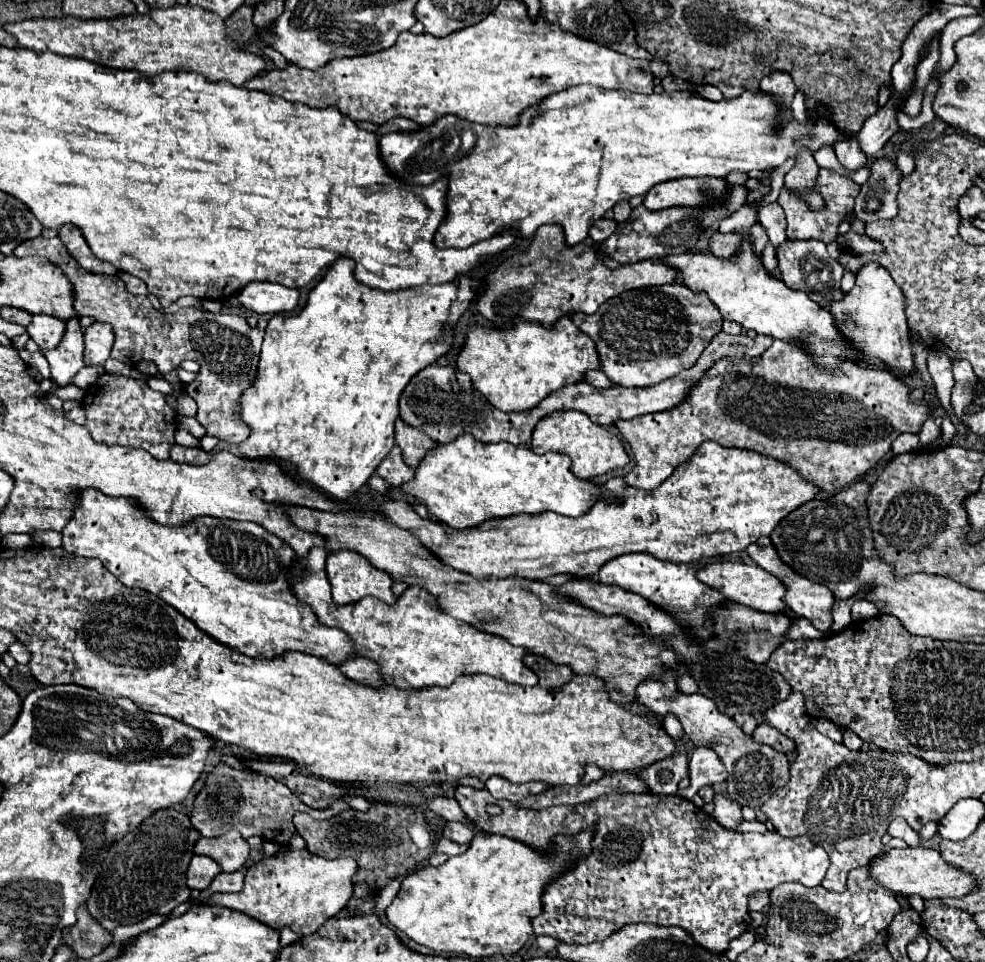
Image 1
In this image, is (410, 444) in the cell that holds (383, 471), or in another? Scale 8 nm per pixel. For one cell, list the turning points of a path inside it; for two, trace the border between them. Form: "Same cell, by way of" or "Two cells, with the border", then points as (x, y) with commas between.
Two cells, with the border (396, 445), (399, 446), (399, 448), (401, 448), (402, 450), (403, 460), (411, 468), (415, 469)

